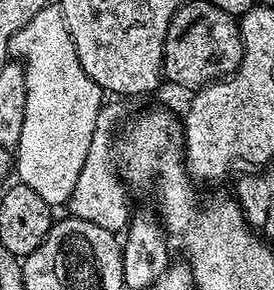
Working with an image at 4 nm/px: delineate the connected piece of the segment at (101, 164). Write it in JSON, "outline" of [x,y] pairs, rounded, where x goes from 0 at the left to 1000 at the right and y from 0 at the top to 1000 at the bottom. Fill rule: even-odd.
{"outline":[[[412,345],[412,355],[380,355],[347,414],[343,459],[332,469],[328,514],[318,517],[310,562],[266,662],[255,669],[245,700],[248,734],[288,752],[296,762],[336,766],[354,779],[369,779],[416,807],[453,797],[467,783],[471,748],[478,741],[478,714],[471,717],[471,669],[445,610],[427,583],[416,552],[420,510],[412,524],[412,483],[420,476],[420,448],[449,407],[449,372],[438,348]]]}

